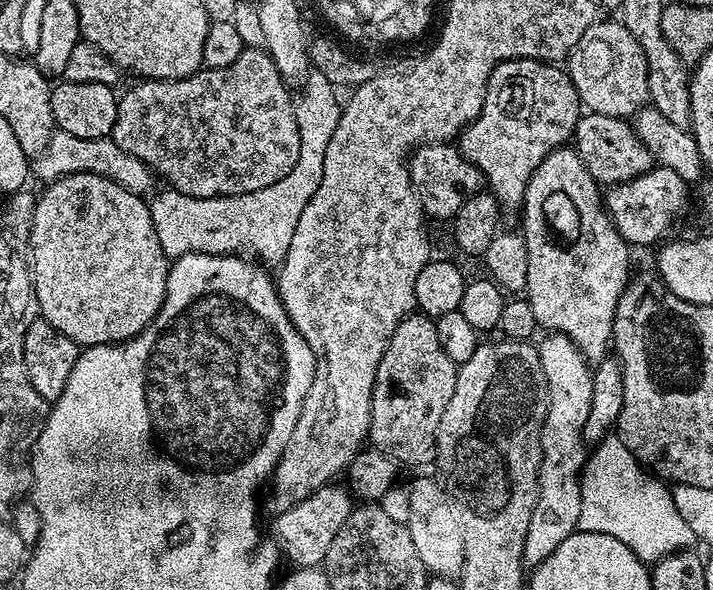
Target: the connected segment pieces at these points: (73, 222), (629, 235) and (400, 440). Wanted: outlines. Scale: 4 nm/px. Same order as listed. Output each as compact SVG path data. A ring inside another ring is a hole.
M75 172L69 176L59 176L45 188L48 189L44 193L39 193L32 219L32 232L28 236L32 285L36 291L40 316L46 322L50 322L50 326L54 326L54 330L62 330L62 334L66 334L66 338L73 340L77 346L120 344L123 340L136 336L154 319L162 306L170 267L169 257L165 256L162 246L158 242L158 234L154 234L154 222L149 201L144 196L136 196L130 190L118 186L118 182L93 172Z
M654 166L646 174L628 180L625 184L614 184L607 189L606 207L620 237L630 246L652 244L659 236L667 237L672 223L688 208L689 181L674 170Z
M413 314L411 316L404 317L404 321L397 326L394 330L394 334L390 338L390 342L386 346L386 350L382 354L382 358L380 359L380 365L378 366L378 370L376 371L376 381L374 382L374 390L372 391L372 421L370 422L370 426L368 427L368 440L370 441L371 447L376 449L380 452L384 452L386 455L392 457L395 461L399 462L401 465L405 464L424 464L427 462L429 463L430 457L433 455L435 446L436 446L436 431L438 430L438 422L442 422L442 414L436 414L436 412L432 412L432 358L438 358L436 362L444 362L444 364L448 364L451 360L444 360L444 355L446 358L449 358L446 354L446 350L442 350L442 342L438 342L438 330L436 329L435 323L429 317L423 314Z

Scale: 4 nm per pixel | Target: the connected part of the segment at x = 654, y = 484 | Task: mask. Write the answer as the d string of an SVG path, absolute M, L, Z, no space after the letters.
M615 434L605 436L587 457L580 477L580 513L576 526L581 532L618 538L618 542L624 542L645 562L683 552L697 543L694 530L686 526L686 518L676 509L672 488L645 471Z

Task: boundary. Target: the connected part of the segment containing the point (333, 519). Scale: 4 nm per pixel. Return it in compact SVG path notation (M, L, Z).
M338 484L324 485L308 495L290 510L273 517L272 536L283 554L295 567L319 567L325 558L325 552L342 528L354 507L353 501L344 500L344 492Z

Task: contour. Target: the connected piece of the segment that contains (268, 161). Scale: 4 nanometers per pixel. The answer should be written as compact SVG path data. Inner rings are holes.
M245 47L238 59L227 64L225 68L208 66L194 73L193 76L186 77L185 80L141 79L136 82L136 85L125 96L121 95L116 101L116 121L110 139L118 146L122 146L122 150L126 150L126 154L134 154L134 158L142 161L163 183L165 180L168 183L165 185L173 192L181 192L199 200L257 192L266 186L274 186L274 182L286 178L286 174L290 174L290 170L294 170L294 162L298 162L298 146L300 145L298 118L296 117L294 96L291 91L288 93L288 88L289 85L280 76L278 66L274 66L271 56L263 47Z

